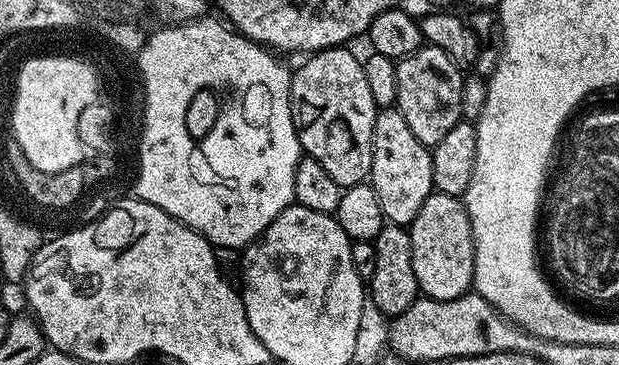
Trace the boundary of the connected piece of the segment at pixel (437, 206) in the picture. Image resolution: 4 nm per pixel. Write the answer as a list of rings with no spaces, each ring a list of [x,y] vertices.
[[[434,193],[424,202],[424,211],[429,214],[428,244],[421,251],[419,248],[415,256],[421,292],[429,299],[456,299],[459,295],[469,294],[476,274],[476,241],[465,200]]]

